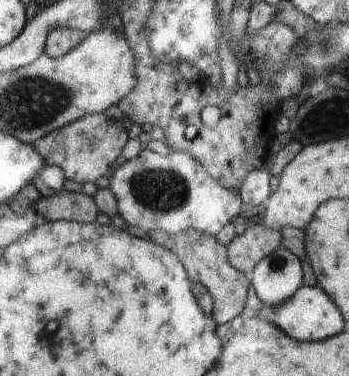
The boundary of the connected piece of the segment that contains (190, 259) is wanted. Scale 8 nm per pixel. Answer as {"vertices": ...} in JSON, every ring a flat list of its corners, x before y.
{"vertices":[[192,229,174,235,168,235,168,233,162,233,162,231,150,231,147,235,156,245,162,246,177,255,182,265,186,267,190,281,206,287,210,297,213,297,211,316,217,324,226,324,228,321,234,320,234,317,242,314,250,283,241,270,236,270,230,265,226,246,221,245,215,237,208,235,208,233,198,233,198,231]]}

